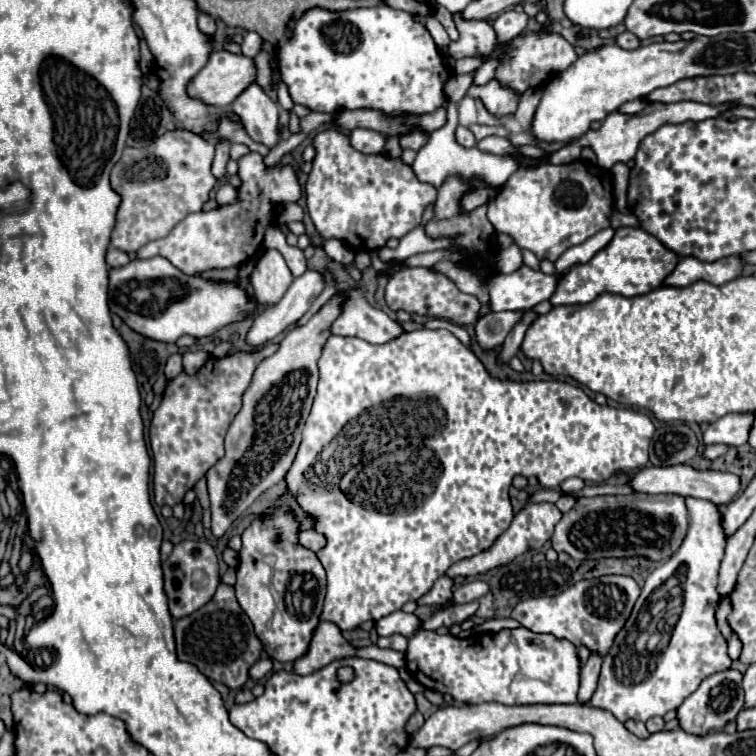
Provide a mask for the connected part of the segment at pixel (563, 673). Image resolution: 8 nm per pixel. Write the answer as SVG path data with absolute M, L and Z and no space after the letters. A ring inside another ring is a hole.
M526 627L512 631L498 631L482 635L482 645L476 637L456 639L450 635L440 635L436 631L420 631L408 641L406 667L410 675L426 689L440 693L450 693L460 703L484 703L494 701L502 705L554 705L554 703L576 703L578 683L580 683L580 661L576 647L566 639L556 639L552 635L538 635Z

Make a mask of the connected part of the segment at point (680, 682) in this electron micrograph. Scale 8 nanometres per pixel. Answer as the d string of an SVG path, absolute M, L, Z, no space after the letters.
M684 497L684 501L690 511L688 535L672 559L664 561L648 577L668 579L670 571L682 571L684 593L680 601L666 597L666 609L648 613L650 617L646 623L642 623L640 613L632 613L604 657L598 689L590 701L592 707L610 711L622 723L628 719L648 721L650 717L666 715L668 711L678 709L708 675L724 671L732 663L726 653L726 641L722 639L714 619L714 607L718 603L718 567L726 545L720 523L722 515L710 501L694 497Z

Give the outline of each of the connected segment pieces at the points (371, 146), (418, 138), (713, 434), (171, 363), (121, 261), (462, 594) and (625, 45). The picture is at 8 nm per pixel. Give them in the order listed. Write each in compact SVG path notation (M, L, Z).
M354 129L350 133L352 147L362 153L380 153L386 145L386 135L376 133L372 129Z
M410 133L410 135L402 135L400 137L400 145L402 145L402 149L414 149L414 151L418 151L420 147L424 147L426 145L426 141L428 141L428 135L426 133Z
M752 413L724 415L704 429L702 441L704 445L722 443L728 447L740 447L748 441L750 427L752 427Z
M176 353L176 355L172 355L172 357L168 359L164 373L166 373L168 379L174 379L174 377L178 377L178 375L182 373L182 355L180 355L180 353Z
M114 247L108 249L106 263L108 263L112 269L114 269L114 267L124 267L124 265L128 265L128 261L130 261L128 253L124 253L124 251L120 251L120 249L114 249Z
M472 579L472 581L466 581L462 583L456 591L454 591L454 603L462 605L462 603L470 603L470 601L476 601L478 597L486 595L490 591L490 585L486 581L480 581L480 579Z
M624 31L624 33L620 33L616 37L616 45L620 45L622 49L638 49L640 47L640 39L634 33Z

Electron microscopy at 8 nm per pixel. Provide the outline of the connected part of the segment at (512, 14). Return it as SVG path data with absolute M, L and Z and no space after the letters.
M510 9L510 11L500 13L500 15L496 17L496 21L492 23L492 27L494 27L494 31L496 31L496 35L498 35L500 41L510 41L510 39L518 37L518 35L524 31L528 19L530 19L530 17L528 17L524 11L514 11L514 9Z

